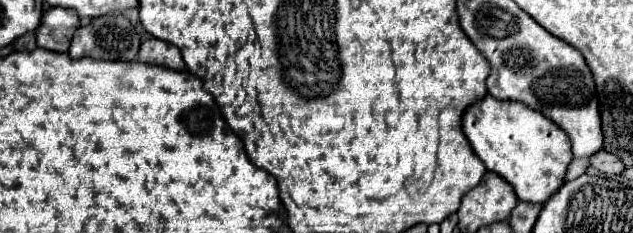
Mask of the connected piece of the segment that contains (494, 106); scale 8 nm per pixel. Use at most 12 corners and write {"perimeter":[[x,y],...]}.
{"perimeter":[[485,94],[463,134],[517,198],[547,202],[571,144],[549,118]]}

